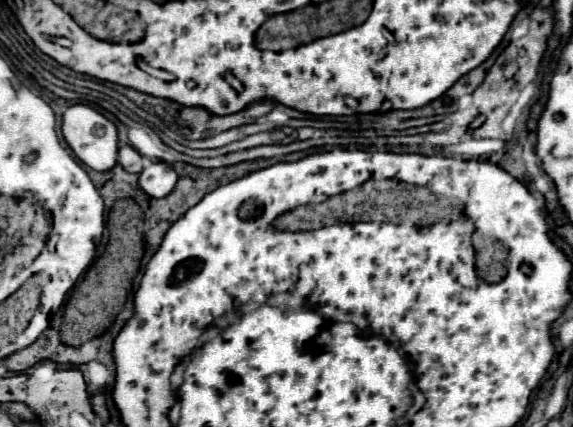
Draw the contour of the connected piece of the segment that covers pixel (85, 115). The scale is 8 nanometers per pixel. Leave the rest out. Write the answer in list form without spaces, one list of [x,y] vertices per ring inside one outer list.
[[[74,104],[74,106],[66,108],[66,112],[62,116],[62,134],[64,134],[64,140],[68,142],[68,146],[72,148],[72,152],[92,170],[106,172],[116,164],[116,154],[118,154],[116,126],[108,118],[104,118],[102,114],[92,110],[90,106]]]

